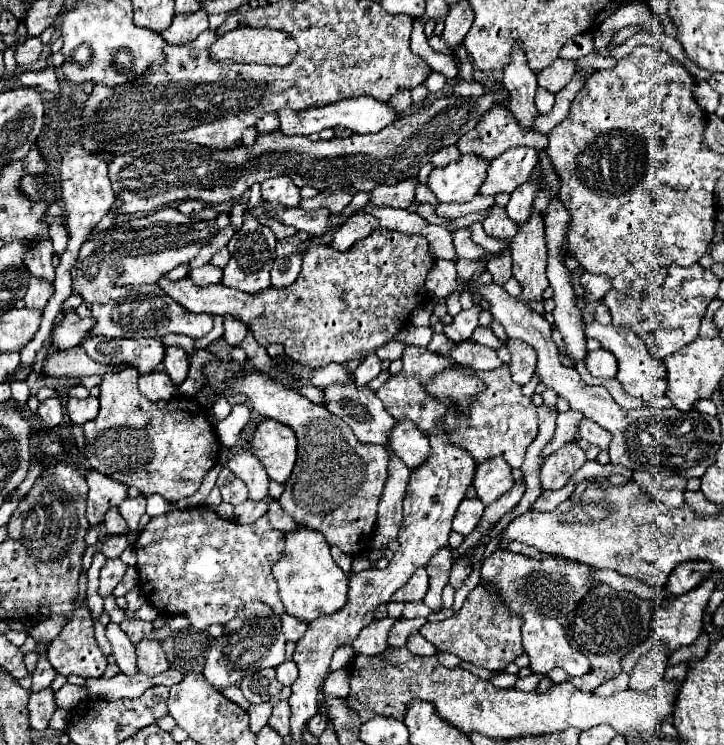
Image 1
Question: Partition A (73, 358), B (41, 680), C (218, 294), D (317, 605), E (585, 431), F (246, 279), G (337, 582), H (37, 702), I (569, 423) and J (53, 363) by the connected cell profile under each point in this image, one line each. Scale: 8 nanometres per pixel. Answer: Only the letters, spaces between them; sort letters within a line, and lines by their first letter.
A J
B
C
D G
E
F
H
I

